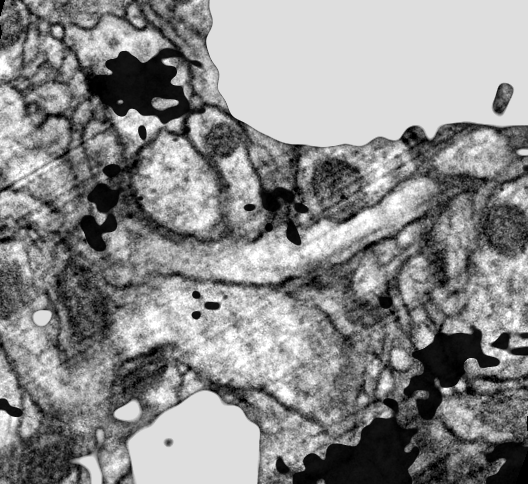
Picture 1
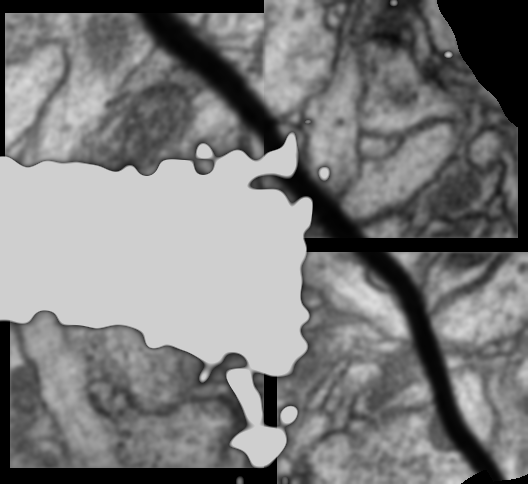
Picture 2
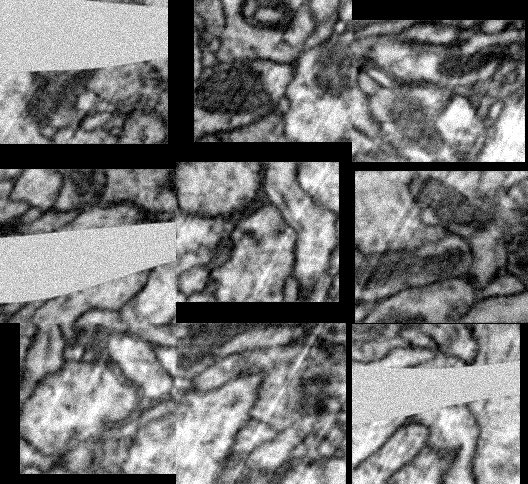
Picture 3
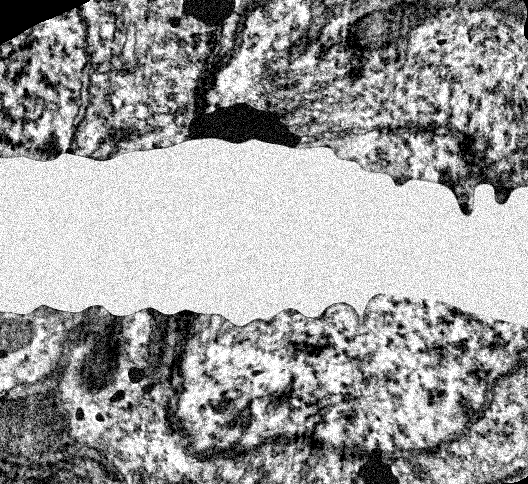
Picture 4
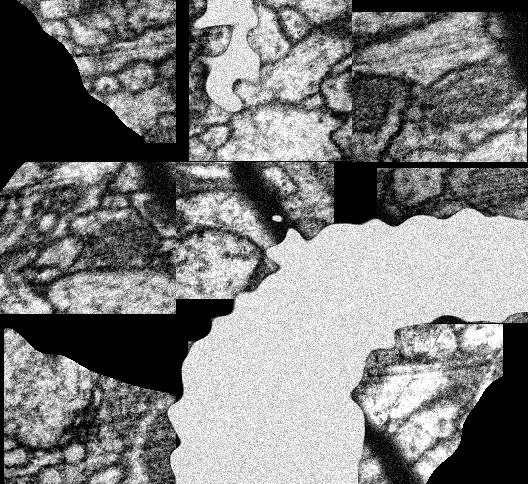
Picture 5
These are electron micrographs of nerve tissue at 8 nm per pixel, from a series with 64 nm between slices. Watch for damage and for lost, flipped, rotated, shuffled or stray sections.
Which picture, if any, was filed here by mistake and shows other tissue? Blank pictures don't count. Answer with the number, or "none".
4

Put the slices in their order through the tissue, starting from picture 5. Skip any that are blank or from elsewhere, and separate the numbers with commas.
5, 2, 1, 3

